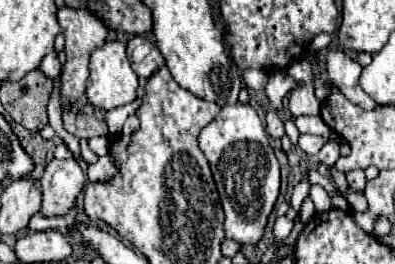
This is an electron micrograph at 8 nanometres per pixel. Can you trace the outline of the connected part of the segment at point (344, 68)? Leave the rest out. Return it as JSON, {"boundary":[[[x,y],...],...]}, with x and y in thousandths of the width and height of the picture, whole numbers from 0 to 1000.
{"boundary":[[[835,189],[825,212],[825,265],[841,318],[851,318],[881,379],[916,402],[922,417],[957,409],[957,394],[906,318],[916,250],[901,227],[881,220],[866,189]]]}

